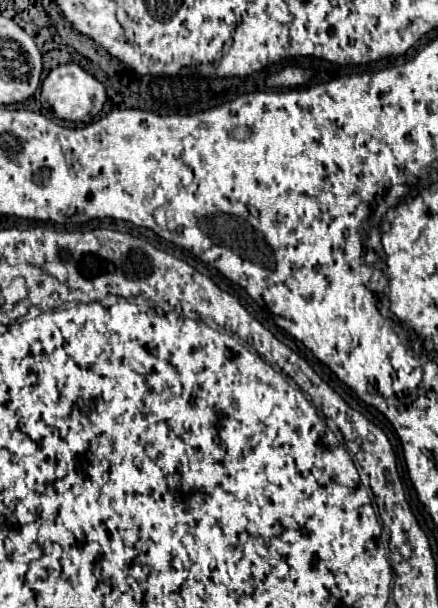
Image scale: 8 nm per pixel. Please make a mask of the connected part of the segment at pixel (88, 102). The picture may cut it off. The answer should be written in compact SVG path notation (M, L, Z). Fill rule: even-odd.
M62 64L62 66L52 68L52 72L42 82L40 98L42 98L42 106L60 120L92 122L106 104L106 90L94 76L84 72L78 64Z

